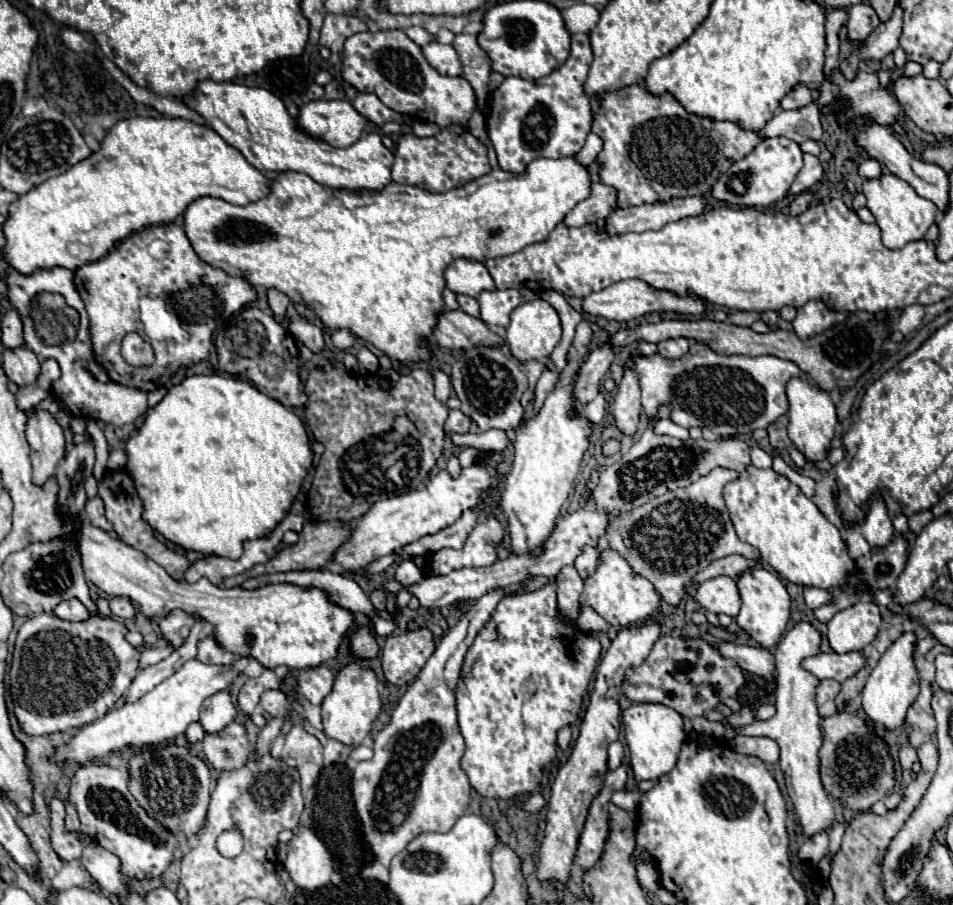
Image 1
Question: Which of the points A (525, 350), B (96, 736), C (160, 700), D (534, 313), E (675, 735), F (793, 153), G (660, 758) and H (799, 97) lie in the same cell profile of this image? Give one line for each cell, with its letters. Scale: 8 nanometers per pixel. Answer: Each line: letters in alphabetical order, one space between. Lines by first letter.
A D
B C
E G
F
H

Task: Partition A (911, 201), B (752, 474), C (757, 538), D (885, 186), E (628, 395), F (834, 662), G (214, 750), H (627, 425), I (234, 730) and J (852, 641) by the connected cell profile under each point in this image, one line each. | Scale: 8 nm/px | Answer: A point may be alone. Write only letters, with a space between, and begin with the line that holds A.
A D
B C
E H
F
G I
J

